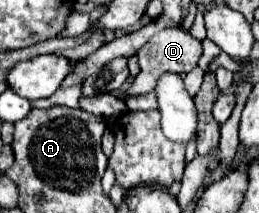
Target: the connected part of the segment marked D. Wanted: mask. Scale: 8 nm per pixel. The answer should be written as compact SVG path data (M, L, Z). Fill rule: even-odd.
M165 29L161 33L157 33L151 41L147 41L147 45L143 45L143 49L139 49L137 57L139 57L139 67L141 67L141 73L135 77L131 89L123 95L129 97L129 95L141 95L141 93L149 93L155 89L159 77L163 73L187 73L191 71L199 57L201 57L203 49L201 49L201 41L193 39L189 35L189 31L181 31L181 29Z

